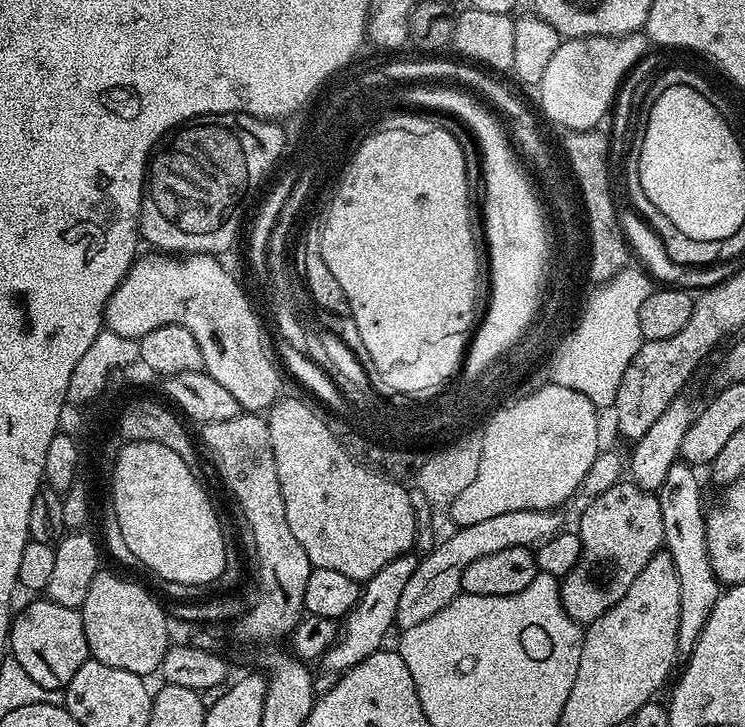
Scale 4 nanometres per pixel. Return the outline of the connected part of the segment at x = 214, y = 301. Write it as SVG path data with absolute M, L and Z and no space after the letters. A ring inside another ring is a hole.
M152 254L156 256L144 256L132 261L132 269L126 274L126 278L122 278L122 282L114 290L114 294L108 299L108 303L104 305L104 322L106 328L113 331L114 334L121 335L122 338L128 338L139 341L140 337L150 334L150 330L158 330L167 324L180 324L186 330L190 330L190 334L194 334L194 338L198 341L198 346L202 350L202 358L204 359L203 371L210 374L210 378L214 378L214 382L218 382L221 386L226 386L226 390L230 390L230 394L234 394L234 398L239 402L241 409L247 410L252 414L260 414L272 407L277 400L281 399L280 392L280 376L276 373L274 360L266 360L263 348L260 346L260 337L256 333L256 322L252 318L251 312L248 311L248 305L244 299L241 299L240 292L237 291L235 284L229 280L228 276L212 260L197 259L182 261L177 254Z

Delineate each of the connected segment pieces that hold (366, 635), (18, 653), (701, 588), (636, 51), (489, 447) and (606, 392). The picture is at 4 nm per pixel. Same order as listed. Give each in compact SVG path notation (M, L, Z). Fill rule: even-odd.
M405 554L394 558L386 566L382 566L382 570L378 570L378 574L374 574L363 585L358 602L348 612L346 619L342 624L342 631L336 637L336 642L331 644L327 652L322 657L322 663L335 674L343 674L348 669L353 668L358 662L362 662L366 658L370 658L370 654L381 651L385 647L384 639L388 636L388 631L393 631L396 623L396 615L398 614L398 601L402 598L402 590L406 590L406 582L410 582L410 574L414 574L418 563L417 557L412 554Z
M32 598L19 612L20 609L13 615L8 634L10 656L46 691L63 689L70 678L78 674L78 666L90 659L79 611L70 606L58 606L58 602L47 598Z
M683 462L670 466L670 471L666 473L666 482L662 482L658 493L666 551L678 574L676 655L680 658L687 658L694 646L698 646L698 638L706 626L706 618L710 618L722 591L722 585L710 566L710 554L706 546L706 503L704 504L704 492L700 489L696 472L693 465Z
M643 31L632 32L629 36L577 36L565 39L554 50L554 58L550 58L546 70L538 85L540 91L540 112L544 116L548 114L557 115L556 121L562 117L572 119L574 131L586 131L595 129L599 120L609 115L610 109L615 101L616 92L624 81L628 71L637 67L640 59L647 57L650 52L650 41Z
M546 390L533 400L510 410L499 409L494 418L490 418L486 426L482 446L481 460L477 472L469 482L466 490L462 490L446 508L452 515L453 525L465 528L474 522L483 522L486 518L495 518L497 514L506 514L510 510L538 510L547 512L559 509L559 504L571 501L580 488L582 478L594 466L597 456L602 451L600 445L600 422L602 416L588 408L577 392L565 393L562 390Z
M638 268L634 272L624 273L619 279L608 284L595 297L588 308L579 332L572 336L560 352L559 364L556 364L556 376L564 384L588 392L596 403L611 409L616 403L618 388L622 386L622 376L626 366L638 354L642 337L639 330L639 307L654 291L654 280L647 271Z

